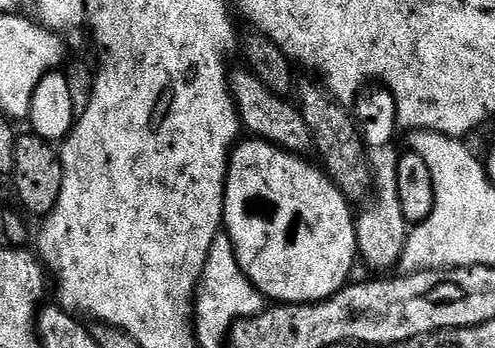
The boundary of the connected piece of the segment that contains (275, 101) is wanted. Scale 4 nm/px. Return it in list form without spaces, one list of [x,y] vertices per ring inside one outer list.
[[[249,70],[242,72],[231,71],[230,93],[234,99],[234,105],[238,111],[238,119],[241,127],[246,128],[251,137],[266,140],[277,148],[283,148],[285,152],[297,152],[299,154],[310,154],[314,152],[314,139],[312,130],[308,130],[308,122],[304,122],[301,112],[287,97],[278,96],[260,78]]]

